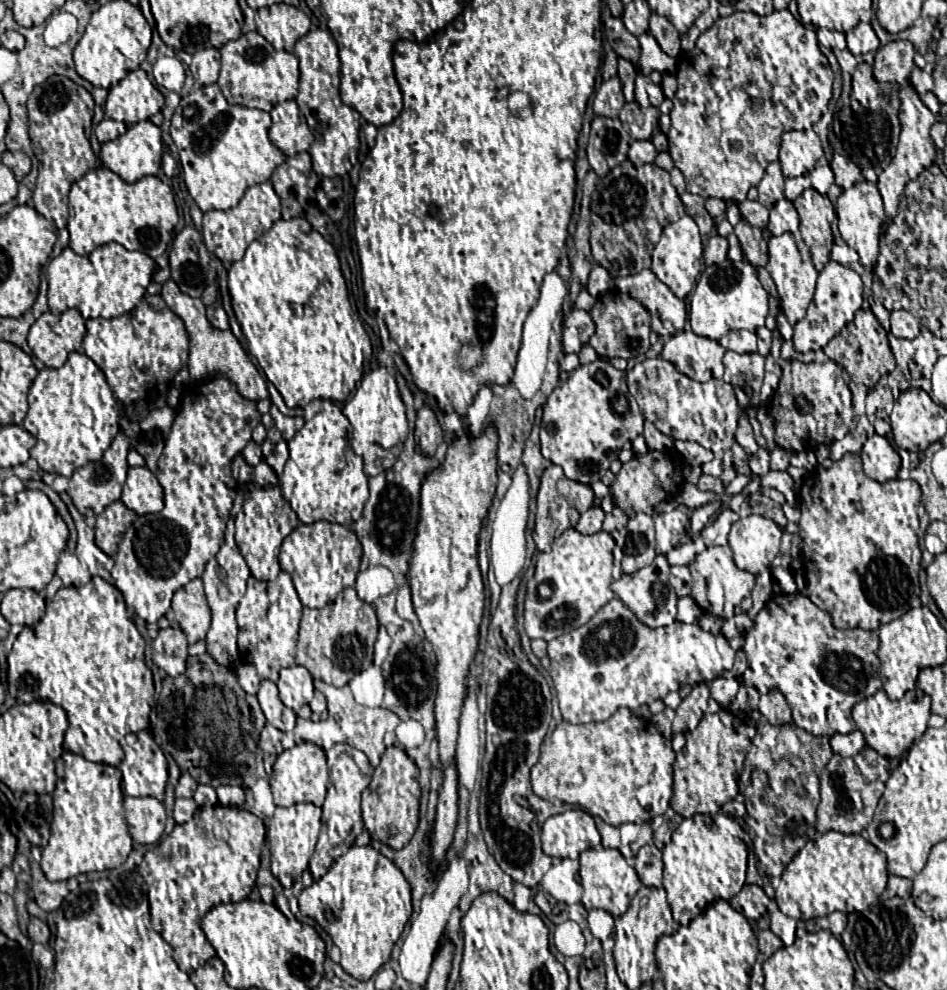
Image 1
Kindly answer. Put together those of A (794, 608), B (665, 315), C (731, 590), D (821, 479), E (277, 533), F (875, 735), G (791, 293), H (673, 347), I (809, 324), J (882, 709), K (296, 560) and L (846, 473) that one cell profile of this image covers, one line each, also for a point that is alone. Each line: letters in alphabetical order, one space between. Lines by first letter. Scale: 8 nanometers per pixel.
A
B
C
D L
E
F J
G
H
I
K

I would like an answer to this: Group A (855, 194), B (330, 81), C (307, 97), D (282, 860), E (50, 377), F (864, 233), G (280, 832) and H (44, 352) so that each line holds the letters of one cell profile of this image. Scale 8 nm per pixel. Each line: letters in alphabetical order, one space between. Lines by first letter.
A F
B C
D G
E
H

